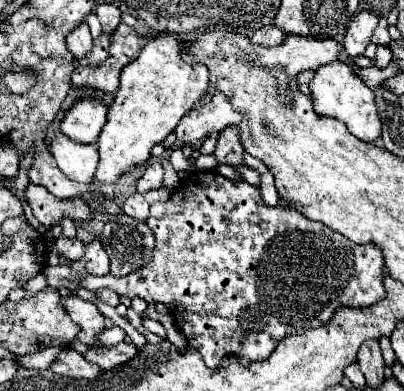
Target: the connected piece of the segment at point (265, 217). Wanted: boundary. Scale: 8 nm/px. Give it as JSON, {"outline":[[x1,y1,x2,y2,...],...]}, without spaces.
{"outline":[[195,171,195,173,187,175,181,181,179,189,173,191,169,201,153,205,151,215,147,219,147,225,149,225,149,229,155,235,153,257,151,257,151,261,143,269,137,269,137,271,129,273,129,277,125,277,127,279,127,287,129,287,129,289,125,289,125,293,127,293,129,299,139,295,139,297,143,297,149,303,151,301,165,303,169,307,171,315,177,315,179,331,187,337,187,343,203,355,203,361,205,361,207,367,217,367,219,361,225,355,229,355,229,353,239,355,241,363,261,361,261,359,271,355,271,351,275,349,277,341,281,341,285,335,303,333,305,329,325,325,339,307,369,307,369,305,377,303,385,295,385,289,381,285,381,279,383,279,383,273,385,273,385,261,383,261,381,249,375,243,371,243,371,245,357,245,357,243,349,241,347,237,343,237,341,233,325,227,323,223,311,221,307,217,301,217,301,213,293,205,269,207,269,205,263,203,259,187,249,185,245,181,225,179,217,171]]}

